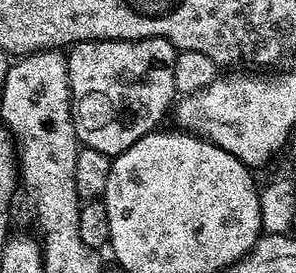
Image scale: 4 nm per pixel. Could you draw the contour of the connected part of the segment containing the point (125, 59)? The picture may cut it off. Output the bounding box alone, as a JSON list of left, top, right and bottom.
[67,38,178,156]

